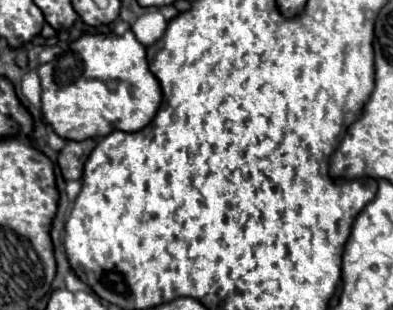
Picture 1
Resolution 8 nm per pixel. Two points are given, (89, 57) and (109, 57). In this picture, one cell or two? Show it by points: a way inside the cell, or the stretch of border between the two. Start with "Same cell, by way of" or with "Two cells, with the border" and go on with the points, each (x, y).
Same cell, by way of (99, 59)

